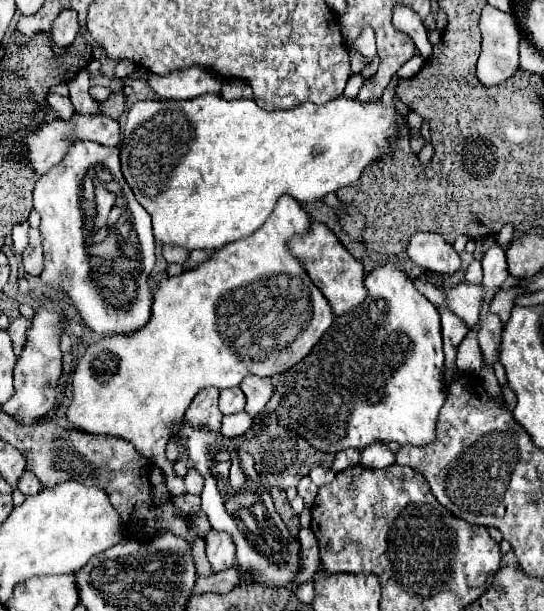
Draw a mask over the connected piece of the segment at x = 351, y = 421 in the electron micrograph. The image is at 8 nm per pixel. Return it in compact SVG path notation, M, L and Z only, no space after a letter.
M383 265L371 271L365 279L365 287L365 301L351 313L335 317L331 329L313 351L293 365L293 369L277 377L277 387L283 397L275 413L281 425L297 429L313 447L327 453L339 453L349 447L365 449L377 441L425 447L435 439L437 415L447 399L439 311L429 299L417 293L411 279L395 265Z

